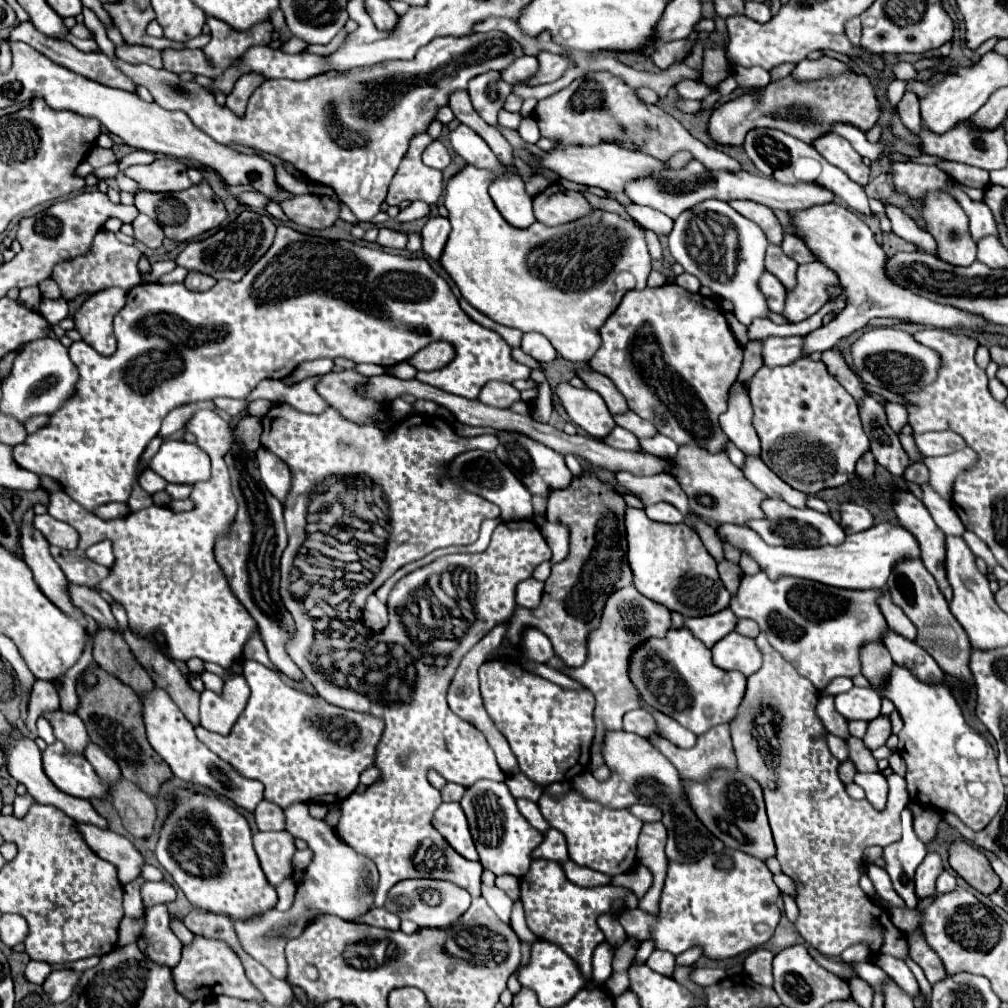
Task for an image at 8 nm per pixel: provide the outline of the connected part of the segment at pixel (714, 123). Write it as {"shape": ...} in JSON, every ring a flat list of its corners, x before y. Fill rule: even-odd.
{"shape":[[843,74,811,82,795,82,791,76,787,76,761,88,761,96,755,96,753,100,751,96,741,96,715,108,709,118,707,134,717,144,741,146,745,134,751,128,777,128,811,144,813,138,829,132,829,124,833,122,847,122,861,130,871,130,877,122,877,116,879,116,877,92,869,76]]}

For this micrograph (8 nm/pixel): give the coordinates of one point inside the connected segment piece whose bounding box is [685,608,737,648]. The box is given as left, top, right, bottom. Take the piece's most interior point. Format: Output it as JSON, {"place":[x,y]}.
{"place":[709,629]}

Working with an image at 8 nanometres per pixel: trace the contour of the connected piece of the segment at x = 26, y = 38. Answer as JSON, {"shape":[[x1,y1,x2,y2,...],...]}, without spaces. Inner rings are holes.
{"shape":[[21,22,21,24,13,26,13,28,11,28,11,34,9,34,9,40,11,40,11,42,25,42,25,44,29,44,31,48,35,48,37,52,49,56,55,64,61,64,63,68,67,68,67,70,71,70,71,72,75,72,75,74,81,74,81,76,85,76,85,78,89,78,89,80,95,80,95,82,99,82,99,84,103,84,103,86,121,88,121,90,129,90,129,92,135,90,135,84,133,84,119,68,115,68,115,64,113,64,103,52,85,54,85,52,77,50,73,44,69,44,69,42,65,42,65,40,57,40,57,38,43,36,41,32,37,32,37,30,33,28,31,22]]}

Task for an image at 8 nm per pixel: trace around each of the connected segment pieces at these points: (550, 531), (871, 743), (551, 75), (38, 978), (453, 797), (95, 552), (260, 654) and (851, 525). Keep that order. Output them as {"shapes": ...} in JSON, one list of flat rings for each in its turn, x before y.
{"shapes":[[[547,522,545,528,541,528,541,534,547,540,549,548,553,550,553,564,561,562,569,550,569,530,563,524]],[[877,716,875,720,869,722,869,728,867,728,867,734,865,734,863,742,865,742,865,746,869,750,875,750,875,748,883,746,889,736,891,736,891,720,889,720,889,716]],[[539,52,537,60,539,60,539,72,537,72,537,76,529,84,555,82,557,78,561,78,561,74,565,70,573,68,573,60,569,60,567,56,551,54,551,52]],[[31,960,27,964,27,968,25,968,25,976,33,984,43,984,45,978,49,976,49,972,51,972,51,966,47,962,35,962,35,960]],[[447,782,447,786,441,790,443,802,459,802,459,798,463,794,465,794,465,786,459,786,459,784,453,784,453,782]],[[104,540,87,549,86,555,90,560,107,566,107,568,111,568,113,562,115,562,115,558,110,547,112,547,111,542,109,540]],[[253,634,249,638,249,642,245,644,245,658,253,658,253,660,257,660,257,662,269,666,269,668,273,668,271,662,269,662,269,658,267,658,267,652,265,652,265,646,263,646,259,634]],[[847,502,841,506,841,526,845,532,861,532,873,526,873,516,865,506]]]}

